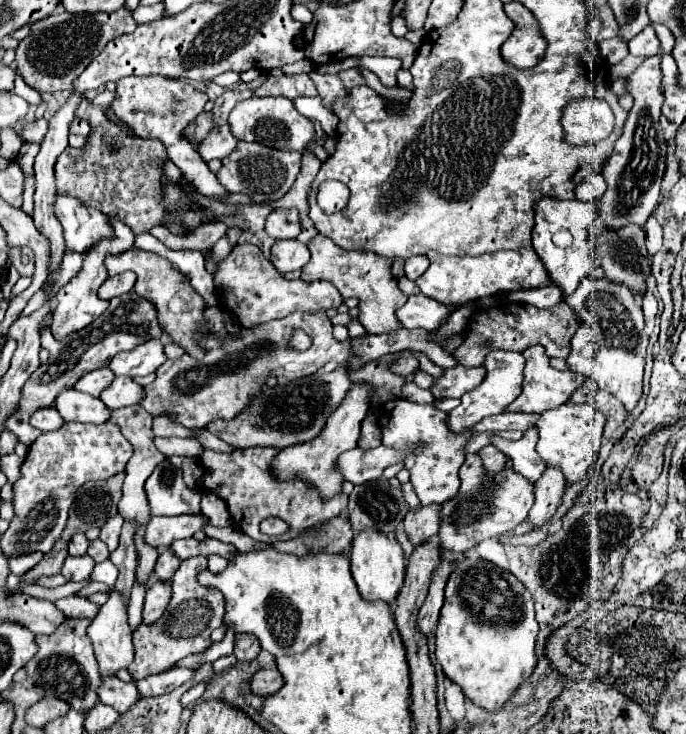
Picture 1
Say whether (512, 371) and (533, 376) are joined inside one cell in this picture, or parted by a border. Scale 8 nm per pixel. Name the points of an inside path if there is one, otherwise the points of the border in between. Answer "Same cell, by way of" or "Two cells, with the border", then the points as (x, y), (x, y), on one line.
Two cells, with the border (505, 412), (506, 407), (509, 407), (510, 403), (513, 403), (514, 399), (522, 392), (523, 370), (525, 367), (525, 359), (522, 352)

